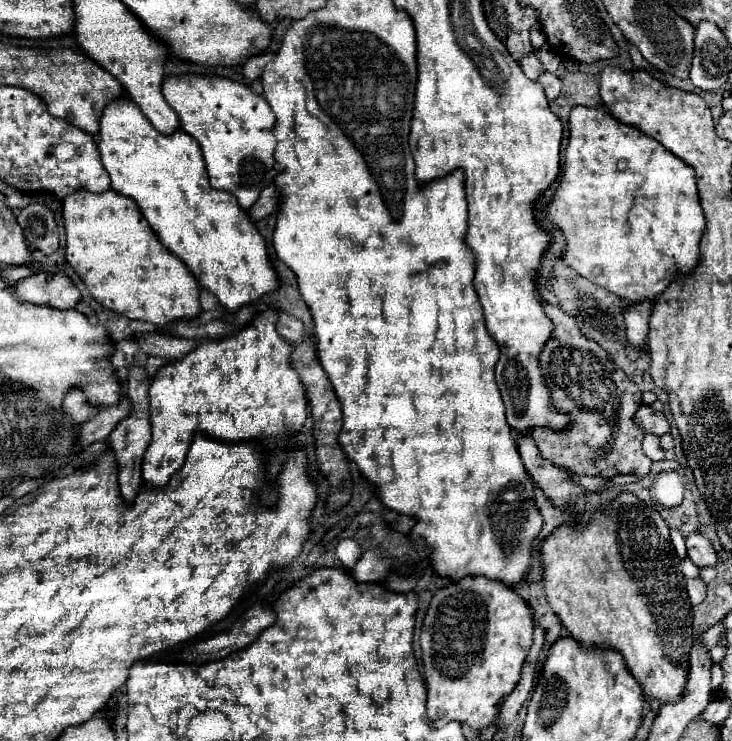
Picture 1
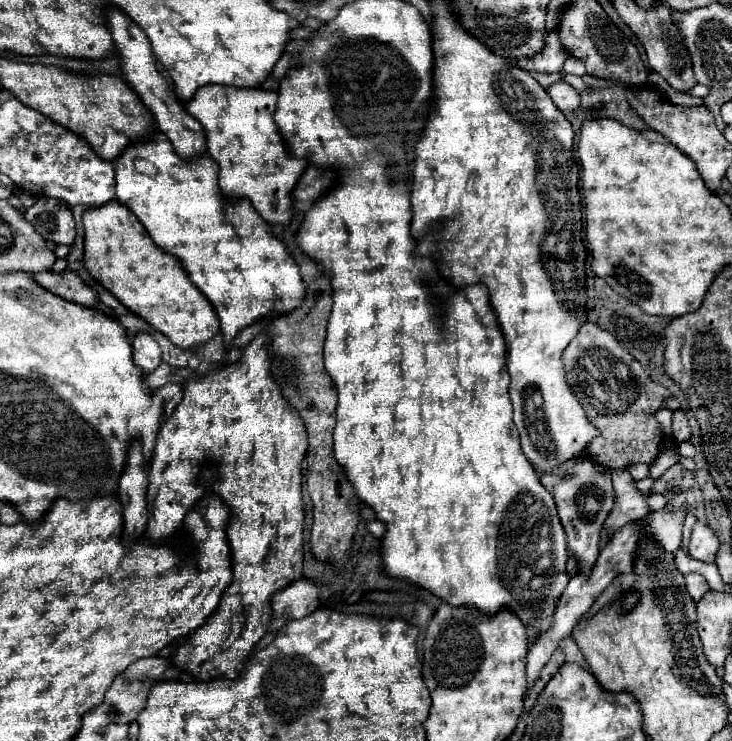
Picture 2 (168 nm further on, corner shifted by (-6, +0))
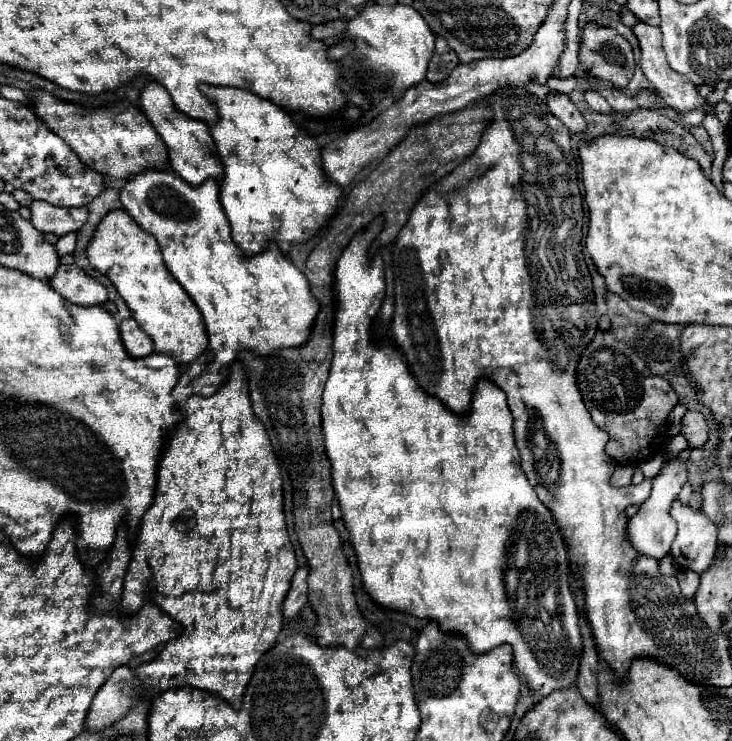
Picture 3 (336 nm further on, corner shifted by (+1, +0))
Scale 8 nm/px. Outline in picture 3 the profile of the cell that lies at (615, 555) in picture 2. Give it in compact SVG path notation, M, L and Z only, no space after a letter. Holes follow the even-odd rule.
M677 457L669 459L665 463L665 467L659 471L659 475L653 481L653 491L649 495L649 499L641 505L639 513L633 515L627 523L627 539L629 543L647 557L655 557L661 559L669 553L669 547L677 535L677 525L673 521L673 517L669 515L669 507L673 503L673 499L679 495L683 483L687 481L687 461L679 461Z

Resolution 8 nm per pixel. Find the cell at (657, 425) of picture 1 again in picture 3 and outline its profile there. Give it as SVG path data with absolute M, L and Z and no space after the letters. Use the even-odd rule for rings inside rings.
M689 411L683 417L683 429L681 435L685 435L689 439L691 447L703 447L707 443L707 417L701 411Z

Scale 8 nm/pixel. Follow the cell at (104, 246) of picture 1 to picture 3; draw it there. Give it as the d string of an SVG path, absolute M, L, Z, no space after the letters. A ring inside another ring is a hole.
M119 209L103 217L87 249L87 257L95 269L113 281L131 315L151 337L155 351L169 353L177 363L193 363L207 349L207 333L197 305L165 267L155 237L143 231L129 213Z

